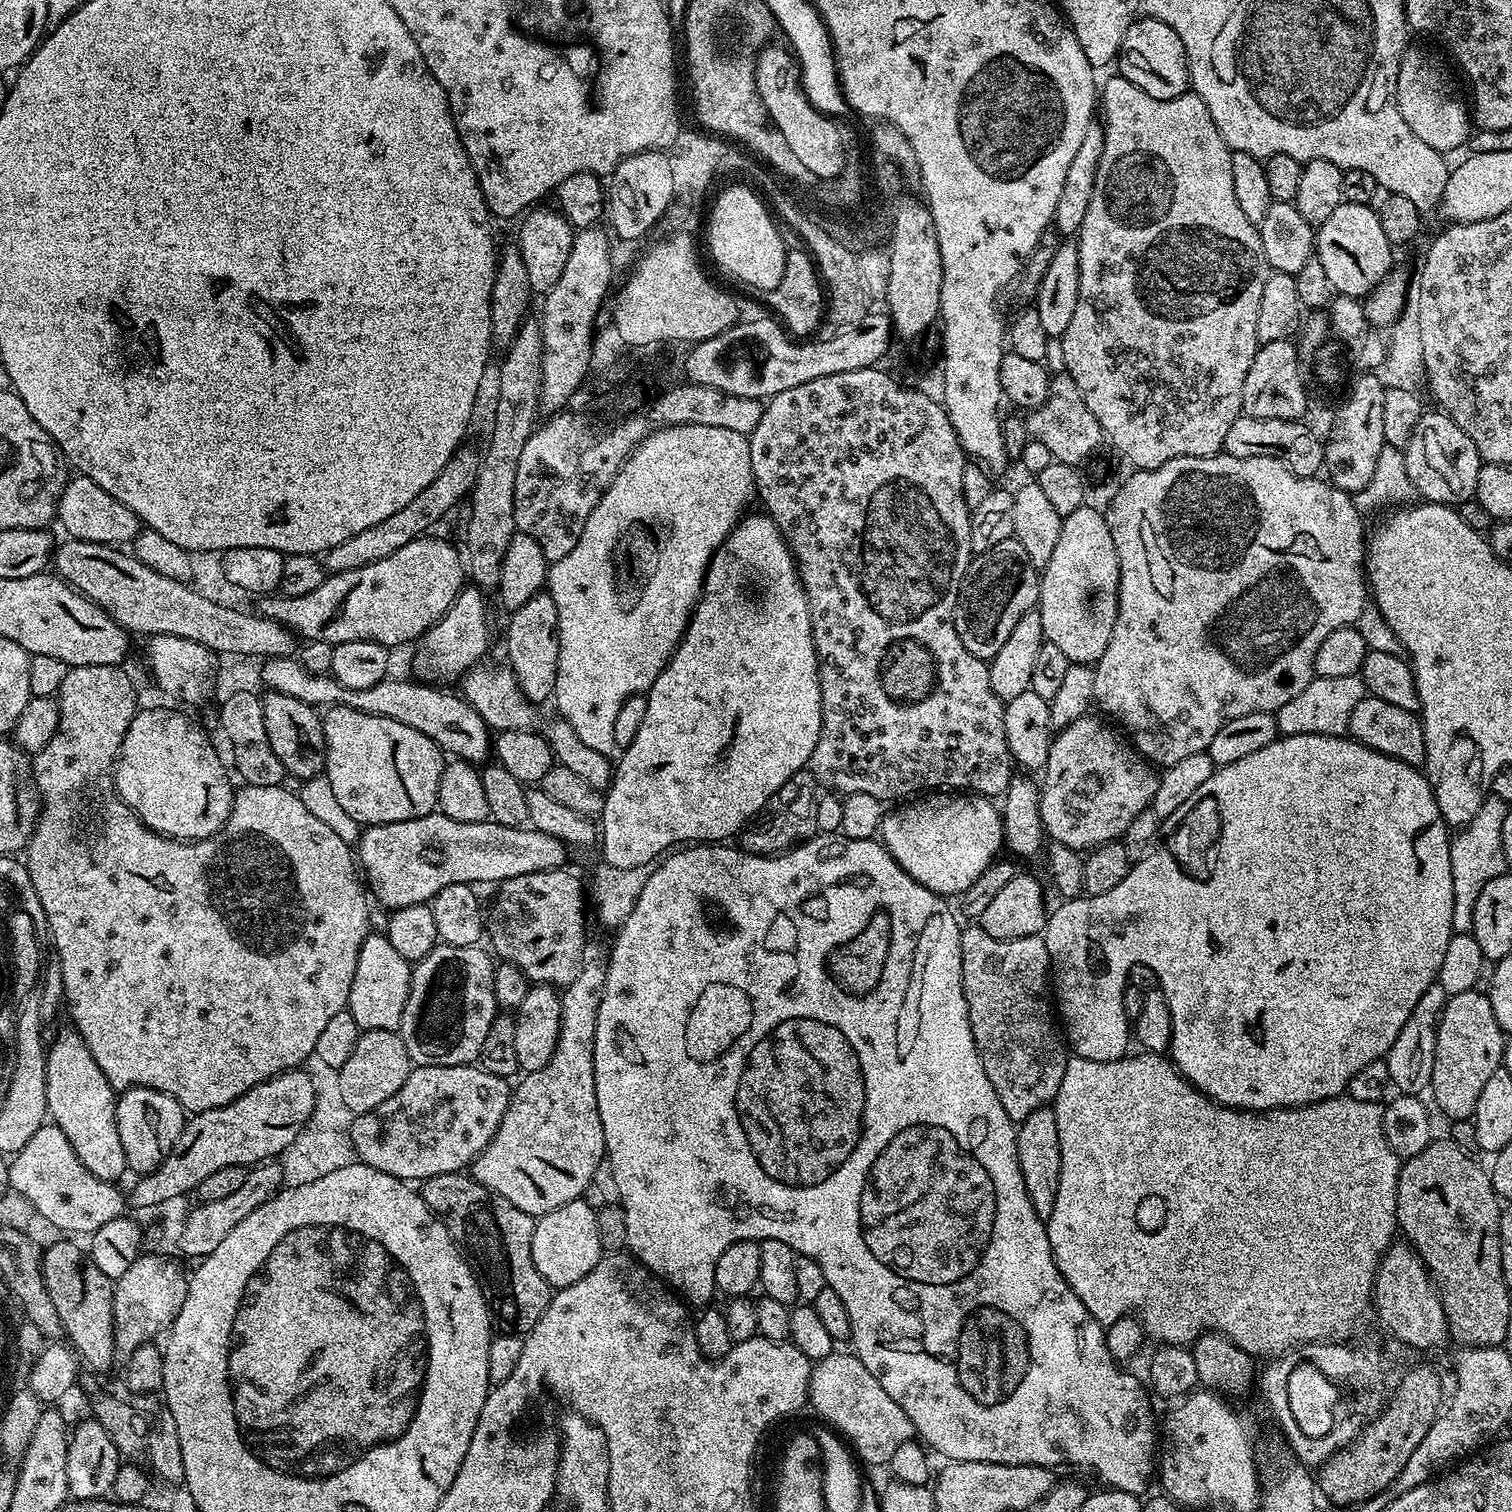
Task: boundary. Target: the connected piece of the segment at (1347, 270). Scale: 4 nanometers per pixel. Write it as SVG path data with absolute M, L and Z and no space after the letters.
M1341 202L1314 236L1314 255L1326 269L1326 278L1330 278L1333 289L1342 295L1367 297L1393 271L1392 252L1394 245L1386 238L1382 222L1378 222L1376 208L1367 204Z

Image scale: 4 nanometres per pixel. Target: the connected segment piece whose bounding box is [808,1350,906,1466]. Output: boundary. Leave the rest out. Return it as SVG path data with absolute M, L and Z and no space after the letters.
M834 1350L826 1358L815 1361L812 1366L812 1377L808 1383L808 1398L811 1407L816 1407L816 1412L822 1419L829 1420L829 1422L824 1422L831 1425L851 1445L857 1457L860 1455L866 1463L880 1464L880 1466L887 1465L888 1460L894 1458L894 1450L898 1450L896 1416L906 1414L906 1410L902 1410L902 1406L898 1406L898 1402L894 1402L894 1398L890 1398L890 1394L886 1394L886 1390L882 1390L878 1378L874 1378L874 1374L870 1374L870 1370L866 1370L864 1363L855 1354L848 1353L847 1356L840 1350Z

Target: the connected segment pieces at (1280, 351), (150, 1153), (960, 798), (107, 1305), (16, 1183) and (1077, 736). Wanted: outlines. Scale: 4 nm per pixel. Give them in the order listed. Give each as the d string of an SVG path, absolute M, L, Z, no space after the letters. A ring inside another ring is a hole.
M1279 340L1278 342L1270 342L1269 344L1260 344L1254 354L1254 362L1250 362L1250 370L1246 374L1246 382L1242 386L1242 409L1243 415L1253 416L1254 418L1282 418L1283 420L1300 420L1303 412L1308 408L1308 392L1304 389L1304 376L1300 373L1300 356L1296 353L1295 343L1292 340Z
M130 1088L119 1093L116 1101L116 1121L118 1122L118 1138L122 1138L122 1150L126 1154L126 1162L136 1174L155 1172L156 1168L172 1152L180 1131L186 1123L186 1113L175 1098L165 1092L153 1088Z
M924 794L911 802L901 803L896 806L901 808L894 809L892 813L889 811L880 823L878 836L898 866L910 874L910 878L932 892L953 898L959 892L966 891L1004 848L1002 812L997 805L995 808L992 804L995 803L989 797L979 794Z
M55 1242L47 1245L43 1249L44 1258L44 1281L50 1294L50 1302L58 1310L60 1326L67 1343L71 1345L77 1357L88 1359L88 1364L92 1368L108 1368L112 1364L112 1359L118 1356L116 1351L116 1339L114 1338L114 1310L112 1309L112 1289L113 1281L109 1280L98 1266L94 1266L91 1255L84 1252L76 1244L62 1244Z
M45 1123L34 1138L11 1157L8 1165L8 1182L13 1193L30 1202L30 1206L56 1226L61 1233L98 1231L106 1222L125 1215L126 1196L116 1189L115 1183L94 1178L74 1154L74 1146L55 1124Z
M1088 714L1068 724L1053 737L1047 762L1042 769L1043 776L1038 791L1040 821L1043 822L1045 833L1051 841L1079 852L1121 839L1121 835L1132 828L1138 813L1151 805L1159 780L1157 771L1122 736L1120 738Z

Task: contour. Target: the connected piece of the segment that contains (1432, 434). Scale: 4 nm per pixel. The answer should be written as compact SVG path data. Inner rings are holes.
M1439 410L1431 411L1425 411L1418 418L1408 445L1402 450L1406 474L1415 491L1424 495L1421 497L1425 501L1459 506L1475 497L1482 461L1474 442L1466 438L1466 434L1450 417Z

